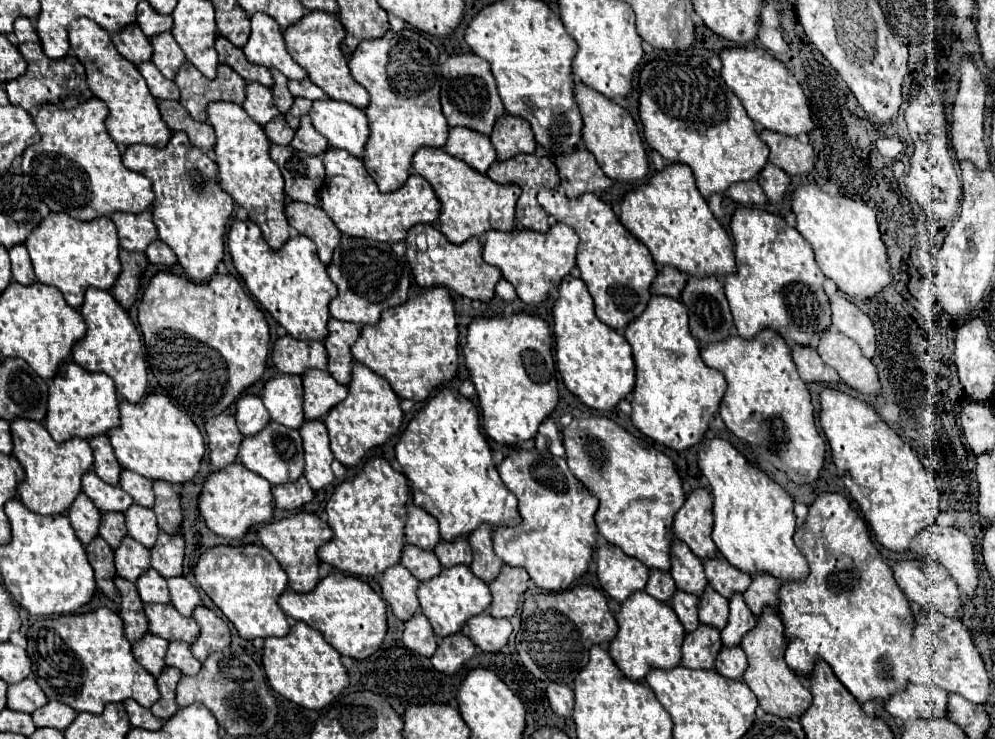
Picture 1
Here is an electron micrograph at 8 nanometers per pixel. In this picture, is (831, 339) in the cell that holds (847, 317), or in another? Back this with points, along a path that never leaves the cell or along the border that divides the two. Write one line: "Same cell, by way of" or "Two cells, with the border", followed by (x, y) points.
Two cells, with the border (831, 326), (841, 331), (841, 333), (848, 335), (853, 341), (856, 341), (863, 355), (872, 359)

